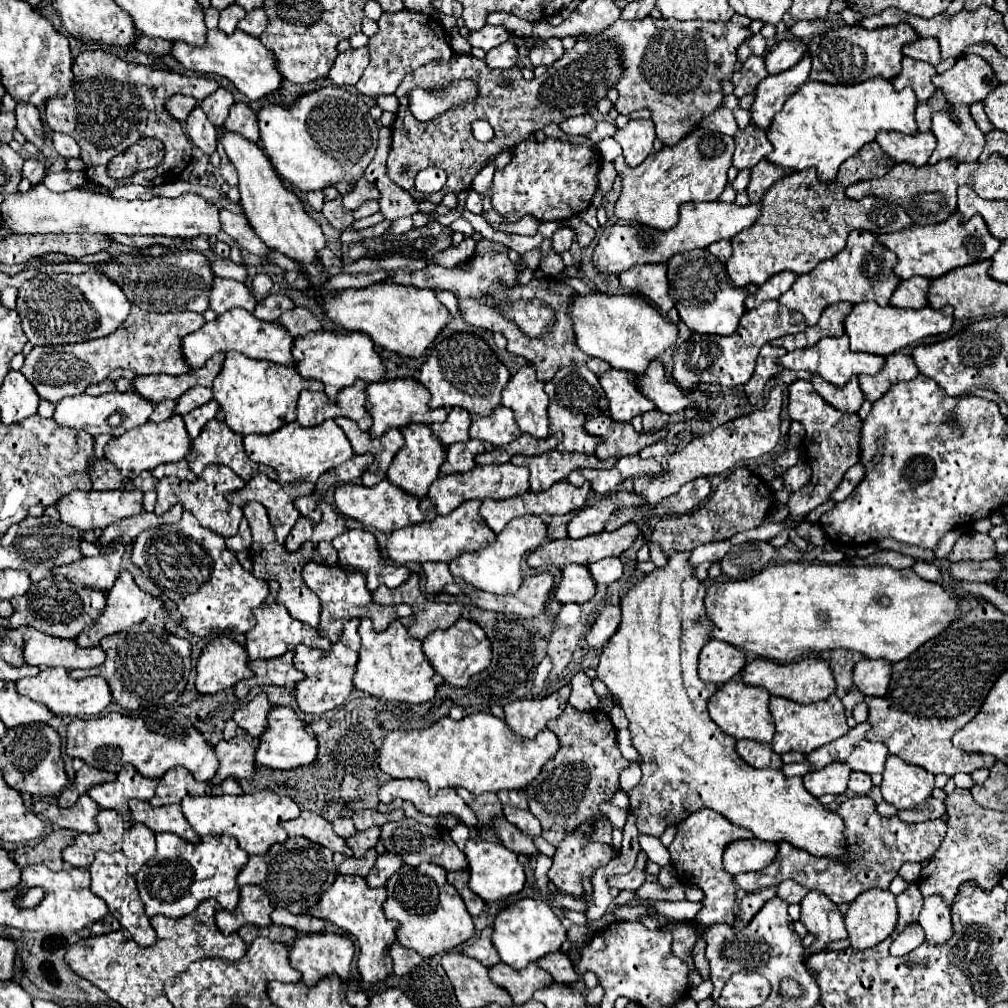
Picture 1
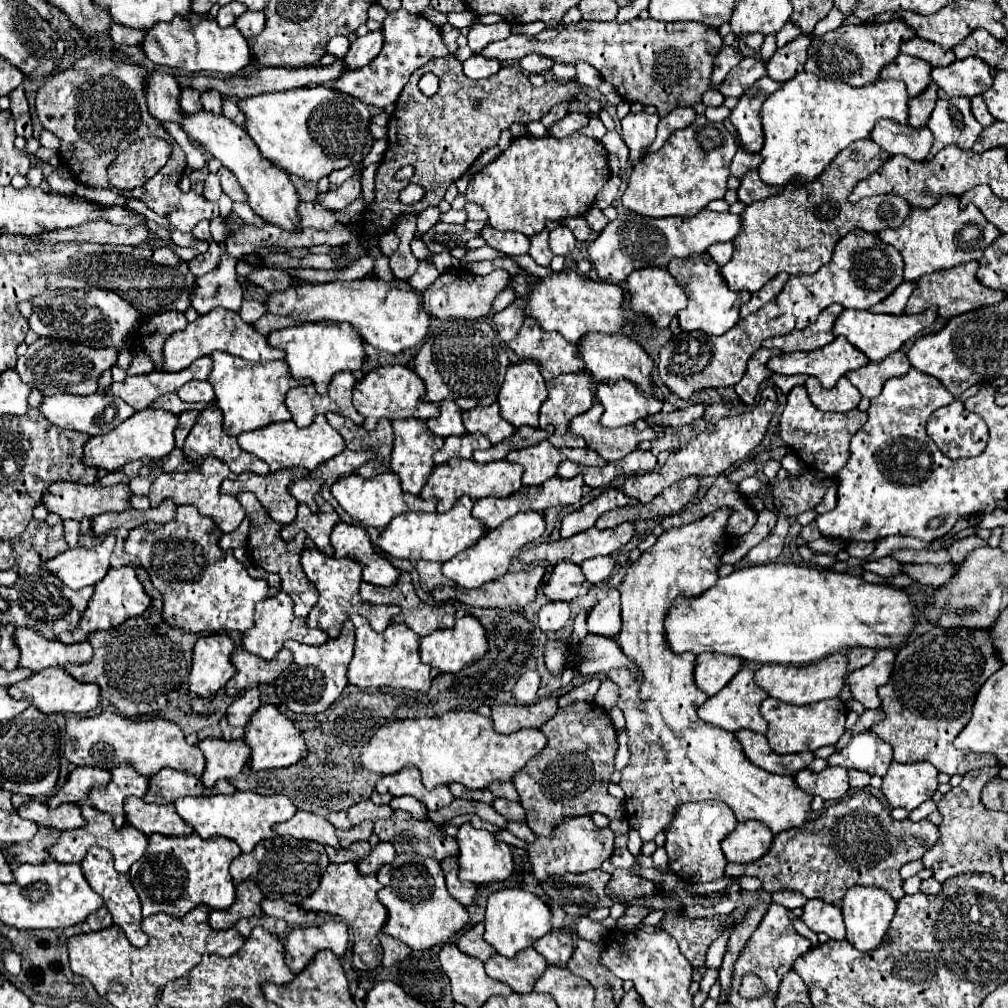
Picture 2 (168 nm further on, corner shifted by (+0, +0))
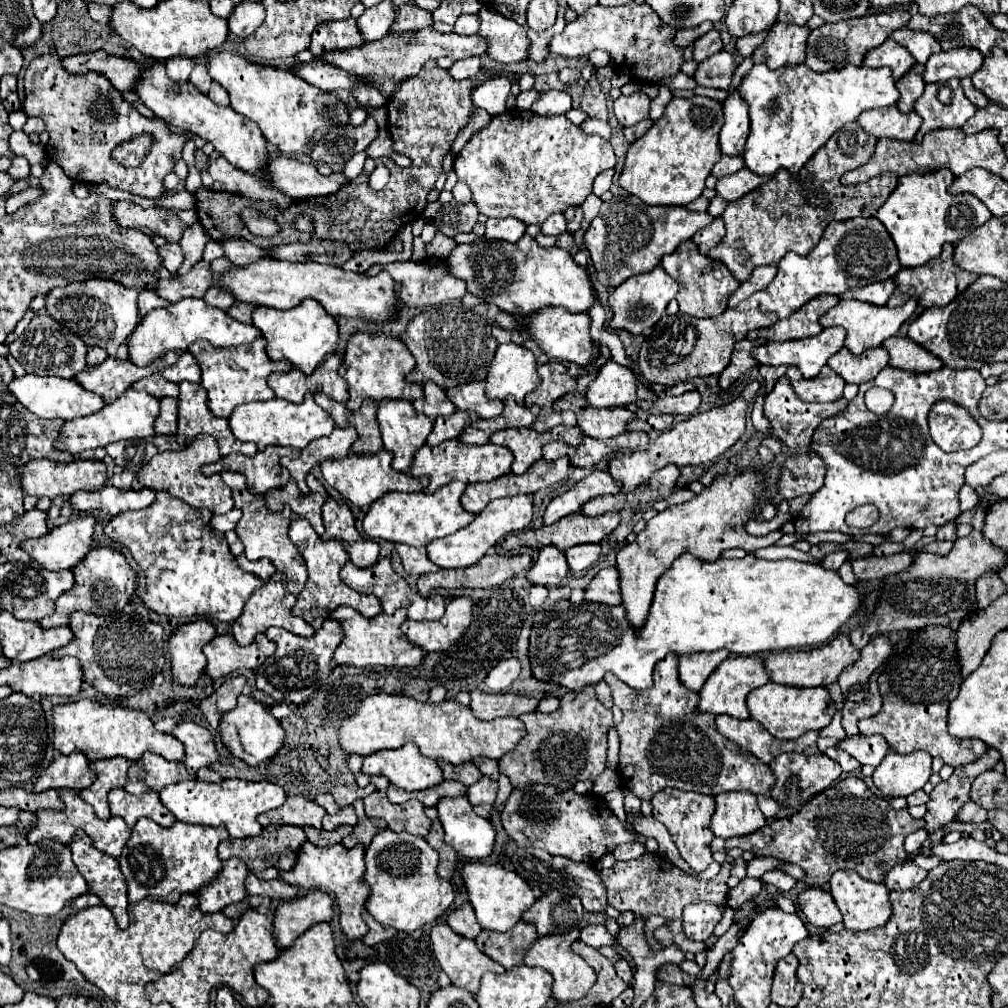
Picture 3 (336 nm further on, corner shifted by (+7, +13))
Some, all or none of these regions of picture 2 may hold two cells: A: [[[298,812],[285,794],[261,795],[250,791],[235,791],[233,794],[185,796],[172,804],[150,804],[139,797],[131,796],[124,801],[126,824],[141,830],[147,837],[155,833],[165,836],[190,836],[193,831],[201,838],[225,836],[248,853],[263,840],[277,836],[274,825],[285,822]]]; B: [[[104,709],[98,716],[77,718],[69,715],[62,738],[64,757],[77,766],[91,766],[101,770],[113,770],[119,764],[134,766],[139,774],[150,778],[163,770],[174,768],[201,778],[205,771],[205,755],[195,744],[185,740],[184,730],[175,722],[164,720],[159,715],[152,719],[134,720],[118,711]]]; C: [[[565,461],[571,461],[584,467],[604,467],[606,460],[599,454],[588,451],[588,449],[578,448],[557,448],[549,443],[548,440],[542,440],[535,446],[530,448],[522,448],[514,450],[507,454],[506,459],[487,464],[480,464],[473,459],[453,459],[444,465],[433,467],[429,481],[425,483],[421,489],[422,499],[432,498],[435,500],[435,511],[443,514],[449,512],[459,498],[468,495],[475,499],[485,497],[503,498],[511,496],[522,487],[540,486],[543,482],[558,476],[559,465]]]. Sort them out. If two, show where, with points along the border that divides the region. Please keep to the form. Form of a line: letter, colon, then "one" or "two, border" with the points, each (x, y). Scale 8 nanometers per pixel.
A: two, border (174, 803), (174, 809), (194, 830)
B: one
C: two, border (506, 459), (518, 463), (522, 467), (522, 484)

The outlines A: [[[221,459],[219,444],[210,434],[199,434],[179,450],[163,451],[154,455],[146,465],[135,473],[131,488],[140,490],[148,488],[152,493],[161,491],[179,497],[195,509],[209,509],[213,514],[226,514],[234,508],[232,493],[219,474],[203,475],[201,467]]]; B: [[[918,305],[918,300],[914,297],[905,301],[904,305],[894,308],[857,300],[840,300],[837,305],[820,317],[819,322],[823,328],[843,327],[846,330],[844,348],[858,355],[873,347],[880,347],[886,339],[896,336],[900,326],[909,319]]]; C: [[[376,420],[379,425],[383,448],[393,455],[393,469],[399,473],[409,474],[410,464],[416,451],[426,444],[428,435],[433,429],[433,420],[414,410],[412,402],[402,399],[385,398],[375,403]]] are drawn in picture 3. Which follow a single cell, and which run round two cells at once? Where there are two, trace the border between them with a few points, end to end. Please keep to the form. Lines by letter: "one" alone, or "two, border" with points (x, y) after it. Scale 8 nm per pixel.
A: one
B: one
C: one

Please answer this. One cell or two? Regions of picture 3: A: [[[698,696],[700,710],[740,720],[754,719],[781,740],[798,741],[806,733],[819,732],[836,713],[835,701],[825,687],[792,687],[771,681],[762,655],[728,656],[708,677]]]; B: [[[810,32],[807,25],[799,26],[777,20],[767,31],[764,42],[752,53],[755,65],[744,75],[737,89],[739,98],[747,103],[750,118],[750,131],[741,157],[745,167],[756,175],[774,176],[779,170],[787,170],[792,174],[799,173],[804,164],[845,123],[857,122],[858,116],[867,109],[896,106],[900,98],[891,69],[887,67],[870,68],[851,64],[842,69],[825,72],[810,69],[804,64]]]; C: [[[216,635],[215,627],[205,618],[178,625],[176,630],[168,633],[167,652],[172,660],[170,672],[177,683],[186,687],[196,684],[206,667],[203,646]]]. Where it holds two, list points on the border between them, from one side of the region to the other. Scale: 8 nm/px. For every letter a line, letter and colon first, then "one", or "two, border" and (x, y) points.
A: two, border (770, 681), (768, 680), (757, 686), (746, 697), (745, 702), (750, 717)
B: two, border (803, 63), (785, 64), (773, 69), (762, 63), (755, 64)
C: one

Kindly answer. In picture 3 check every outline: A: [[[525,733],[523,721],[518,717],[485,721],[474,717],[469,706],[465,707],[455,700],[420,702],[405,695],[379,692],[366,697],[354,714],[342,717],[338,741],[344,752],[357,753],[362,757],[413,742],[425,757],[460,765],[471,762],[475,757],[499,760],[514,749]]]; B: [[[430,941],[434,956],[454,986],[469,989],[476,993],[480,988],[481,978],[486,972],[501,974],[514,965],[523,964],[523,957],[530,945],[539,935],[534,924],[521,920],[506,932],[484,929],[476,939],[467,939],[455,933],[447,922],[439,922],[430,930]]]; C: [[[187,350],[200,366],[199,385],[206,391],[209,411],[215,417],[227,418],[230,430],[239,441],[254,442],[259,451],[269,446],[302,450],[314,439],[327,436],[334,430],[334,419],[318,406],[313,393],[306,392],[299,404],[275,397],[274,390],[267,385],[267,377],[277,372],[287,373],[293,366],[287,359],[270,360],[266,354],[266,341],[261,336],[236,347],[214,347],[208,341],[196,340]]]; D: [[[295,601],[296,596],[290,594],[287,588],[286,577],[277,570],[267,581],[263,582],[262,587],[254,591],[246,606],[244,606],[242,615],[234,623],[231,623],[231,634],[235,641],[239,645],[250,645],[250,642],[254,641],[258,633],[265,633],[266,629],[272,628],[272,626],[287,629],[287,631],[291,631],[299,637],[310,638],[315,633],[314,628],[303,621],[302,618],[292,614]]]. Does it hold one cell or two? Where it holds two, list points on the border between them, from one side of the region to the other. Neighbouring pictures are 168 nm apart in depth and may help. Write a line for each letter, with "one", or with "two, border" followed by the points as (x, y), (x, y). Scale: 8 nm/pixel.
A: one
B: two, border (473, 939), (475, 944), (484, 953), (496, 960), (505, 969)
C: two, border (274, 396), (265, 400), (255, 400), (239, 404), (227, 418)
D: one

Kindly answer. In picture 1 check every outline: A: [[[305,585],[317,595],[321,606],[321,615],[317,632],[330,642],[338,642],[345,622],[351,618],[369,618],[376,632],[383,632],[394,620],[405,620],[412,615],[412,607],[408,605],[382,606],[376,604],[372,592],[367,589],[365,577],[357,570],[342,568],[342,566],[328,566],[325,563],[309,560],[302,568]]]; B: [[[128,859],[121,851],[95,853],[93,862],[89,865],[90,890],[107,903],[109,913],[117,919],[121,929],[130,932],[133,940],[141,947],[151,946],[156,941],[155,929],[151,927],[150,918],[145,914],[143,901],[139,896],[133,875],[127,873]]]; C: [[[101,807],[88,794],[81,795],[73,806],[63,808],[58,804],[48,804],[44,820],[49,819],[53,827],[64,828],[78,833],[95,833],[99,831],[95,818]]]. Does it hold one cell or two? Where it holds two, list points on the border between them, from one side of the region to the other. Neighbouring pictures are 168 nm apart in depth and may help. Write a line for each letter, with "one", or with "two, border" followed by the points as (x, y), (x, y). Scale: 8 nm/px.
A: one
B: one
C: one

